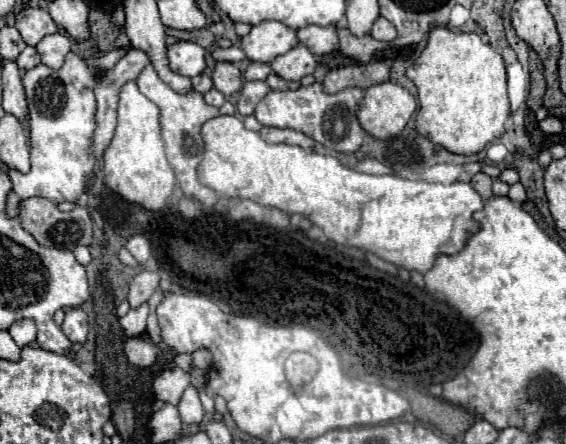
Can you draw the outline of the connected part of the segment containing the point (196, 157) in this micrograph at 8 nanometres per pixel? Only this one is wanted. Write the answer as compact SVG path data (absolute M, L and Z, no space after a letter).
M152 66L144 68L144 72L140 72L140 76L136 78L136 84L140 88L140 92L144 96L148 96L158 108L160 108L160 128L162 128L162 140L164 140L164 150L166 150L166 158L176 174L178 186L180 190L198 200L204 206L214 206L218 200L218 194L206 186L200 184L198 174L196 174L196 166L202 160L202 138L200 138L200 126L218 116L218 108L212 108L210 104L204 102L202 94L198 92L188 92L188 94L178 94L174 90L170 90L154 72Z

